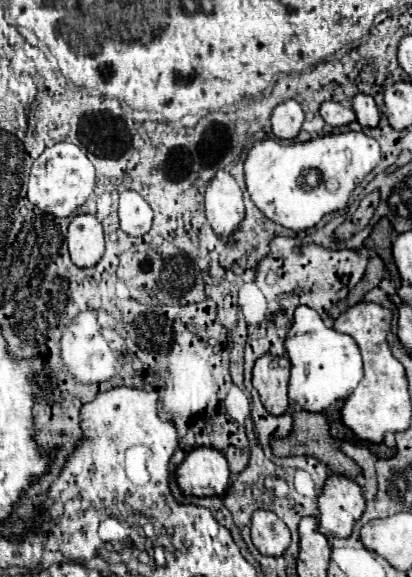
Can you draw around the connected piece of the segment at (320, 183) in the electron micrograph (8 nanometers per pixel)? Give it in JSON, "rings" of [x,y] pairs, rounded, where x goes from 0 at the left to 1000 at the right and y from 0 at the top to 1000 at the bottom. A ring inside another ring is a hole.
{"rings":[[[830,229],[699,253],[670,243],[631,243],[602,263],[592,298],[607,343],[626,364],[660,385],[723,402],[767,392],[796,367],[835,364],[854,329],[917,281],[922,253],[908,239],[883,229]]]}

